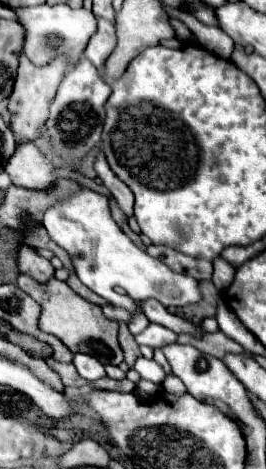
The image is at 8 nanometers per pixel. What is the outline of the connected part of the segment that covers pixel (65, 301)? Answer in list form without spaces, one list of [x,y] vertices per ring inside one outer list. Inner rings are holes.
[[[19,277],[17,285],[21,291],[25,291],[29,297],[33,297],[39,303],[41,307],[39,329],[61,339],[61,343],[69,347],[71,353],[87,353],[91,357],[97,357],[101,363],[109,363],[109,365],[119,365],[123,361],[123,351],[117,343],[119,323],[107,319],[101,313],[99,305],[87,303],[83,297],[75,295],[67,287],[67,283],[57,279],[51,279],[49,283],[37,283],[31,277]]]

